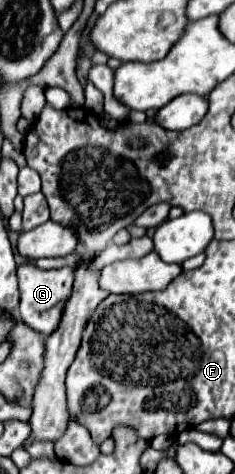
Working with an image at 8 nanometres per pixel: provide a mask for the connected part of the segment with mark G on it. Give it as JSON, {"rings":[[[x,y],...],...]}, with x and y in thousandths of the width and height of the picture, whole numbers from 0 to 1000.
{"rings":[[[106,555],[72,568],[72,584],[81,584],[81,618],[89,618],[81,665],[89,665],[98,681],[157,703],[217,707],[251,690],[268,648],[277,648],[285,631],[302,627],[311,568],[302,563],[260,563],[260,568],[183,572],[183,568],[149,563],[140,555]]]}

